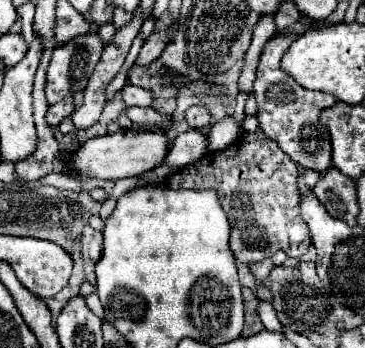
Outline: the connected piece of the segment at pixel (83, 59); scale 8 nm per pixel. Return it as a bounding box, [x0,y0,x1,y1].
[47,36,103,106]

